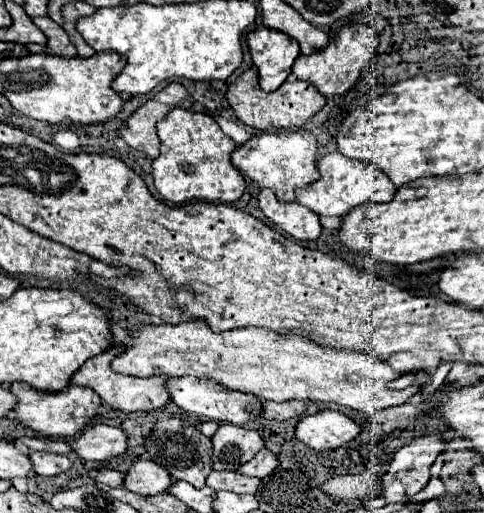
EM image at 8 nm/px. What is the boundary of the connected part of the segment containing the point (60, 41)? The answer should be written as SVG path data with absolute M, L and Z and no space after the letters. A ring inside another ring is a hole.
M48 16L44 18L34 18L34 24L46 34L48 42L46 46L38 46L38 44L28 44L26 48L30 50L30 54L54 54L54 56L76 56L76 48L72 46L72 42L68 40L68 34L64 32L64 28L56 22L52 22Z

